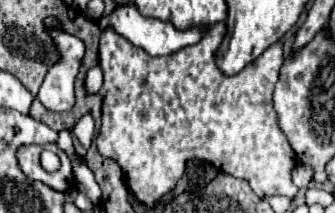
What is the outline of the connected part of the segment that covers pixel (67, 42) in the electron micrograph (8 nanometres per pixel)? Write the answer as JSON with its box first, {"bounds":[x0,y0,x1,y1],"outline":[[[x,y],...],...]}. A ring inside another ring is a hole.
{"bounds":[39,16,85,112],"outline":[[[47,16],[43,28],[49,28],[51,36],[55,36],[57,48],[63,52],[59,54],[61,58],[53,64],[55,70],[45,74],[39,88],[39,100],[47,110],[65,112],[75,104],[73,82],[85,56],[85,44],[77,36],[71,36],[67,30],[63,30],[55,16]]]}

